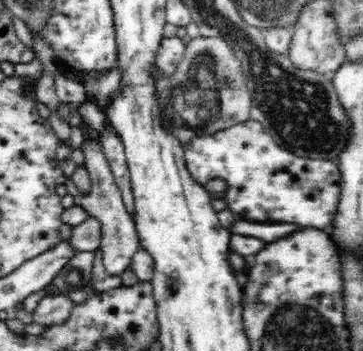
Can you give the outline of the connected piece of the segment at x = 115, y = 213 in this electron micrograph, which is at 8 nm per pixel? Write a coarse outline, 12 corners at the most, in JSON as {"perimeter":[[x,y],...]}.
{"perimeter":[[99,139],[81,151],[92,189],[74,204],[101,223],[105,270],[120,278],[139,251],[133,214],[126,210]]}

